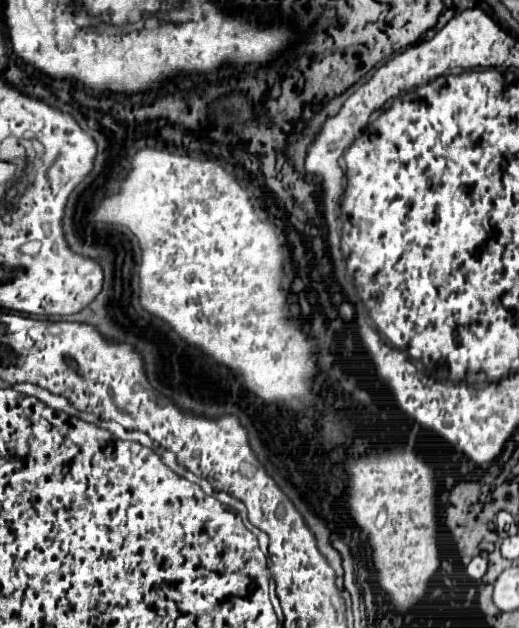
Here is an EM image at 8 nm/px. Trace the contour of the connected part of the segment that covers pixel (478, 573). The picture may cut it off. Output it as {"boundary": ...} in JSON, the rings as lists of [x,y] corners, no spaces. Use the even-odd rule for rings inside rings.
{"boundary":[[[475,557],[475,559],[467,565],[467,575],[469,575],[471,579],[481,579],[481,577],[485,575],[485,571],[487,571],[487,559],[483,559],[483,557]]]}

